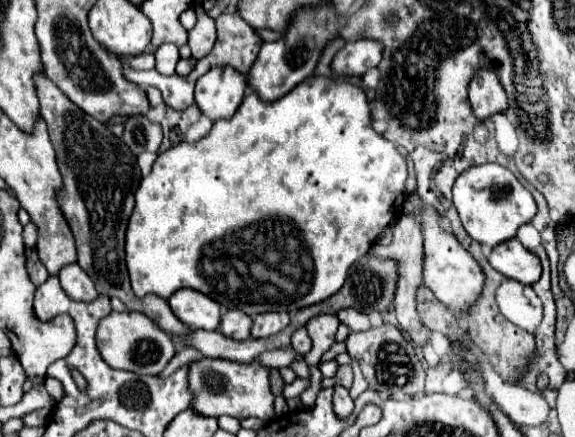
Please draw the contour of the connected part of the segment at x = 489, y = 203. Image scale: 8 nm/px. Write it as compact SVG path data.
M496 163L470 167L468 171L460 173L452 187L452 201L466 233L486 247L496 247L498 243L512 239L518 227L536 215L536 203L530 191L522 187L512 171Z

